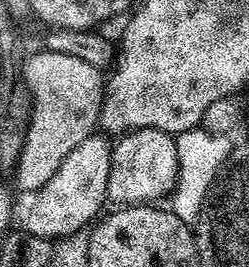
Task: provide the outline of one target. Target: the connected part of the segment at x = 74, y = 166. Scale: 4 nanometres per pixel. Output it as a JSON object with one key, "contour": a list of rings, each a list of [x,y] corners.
{"contour":[[[92,136],[77,144],[77,148],[73,148],[73,152],[61,160],[61,168],[57,168],[54,176],[40,190],[34,191],[32,198],[35,199],[27,210],[27,232],[45,239],[67,240],[77,235],[75,233],[83,225],[86,227],[104,209],[112,143],[99,137],[103,136]]]}

